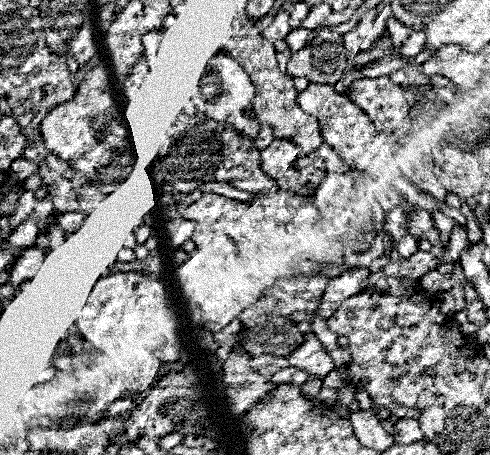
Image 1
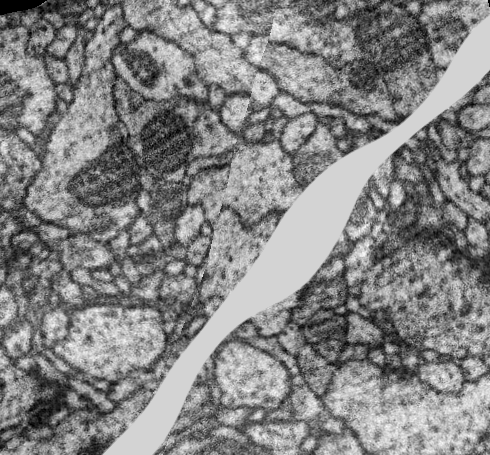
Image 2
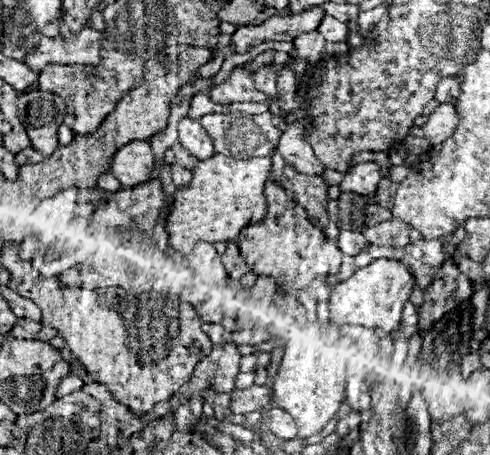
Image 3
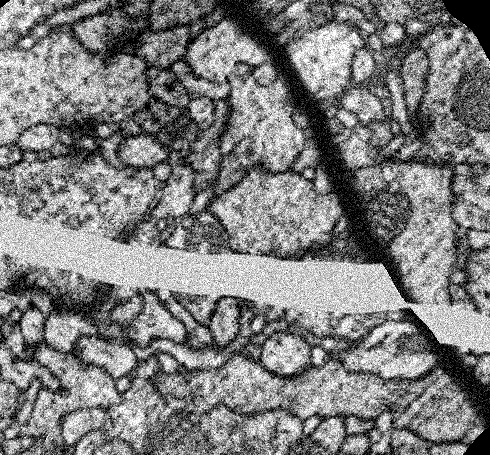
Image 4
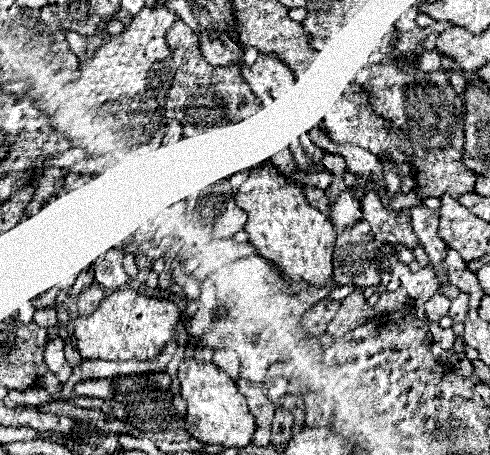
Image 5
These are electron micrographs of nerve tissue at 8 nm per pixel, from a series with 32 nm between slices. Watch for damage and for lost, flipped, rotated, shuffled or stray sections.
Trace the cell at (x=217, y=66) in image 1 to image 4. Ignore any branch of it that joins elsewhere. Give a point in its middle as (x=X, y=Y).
(x=396, y=349)

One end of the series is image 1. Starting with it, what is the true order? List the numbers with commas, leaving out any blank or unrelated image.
1, 2, 3, 4, 5

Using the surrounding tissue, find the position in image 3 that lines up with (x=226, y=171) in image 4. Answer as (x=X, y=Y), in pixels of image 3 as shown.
(x=279, y=193)

